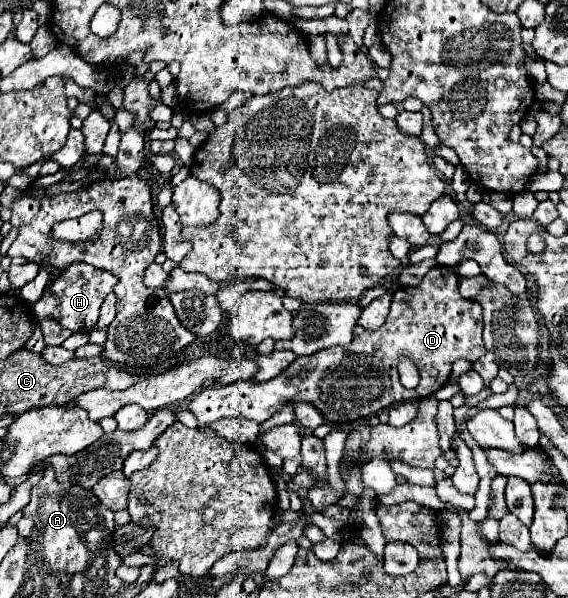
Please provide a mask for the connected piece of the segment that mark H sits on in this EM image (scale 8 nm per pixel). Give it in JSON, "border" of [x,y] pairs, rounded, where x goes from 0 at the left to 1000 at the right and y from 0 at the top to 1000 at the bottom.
{"border":[[[127,440],[77,493],[60,507],[56,523],[67,537],[81,530],[102,530],[102,537],[123,550],[127,557],[158,557],[169,554],[169,540],[176,530],[176,510],[183,497],[201,483],[208,467],[183,450],[169,450],[155,440]]]}

